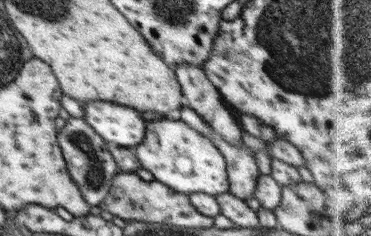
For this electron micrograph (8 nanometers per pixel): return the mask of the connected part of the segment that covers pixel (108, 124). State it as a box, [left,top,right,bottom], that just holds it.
[83,101,146,148]

